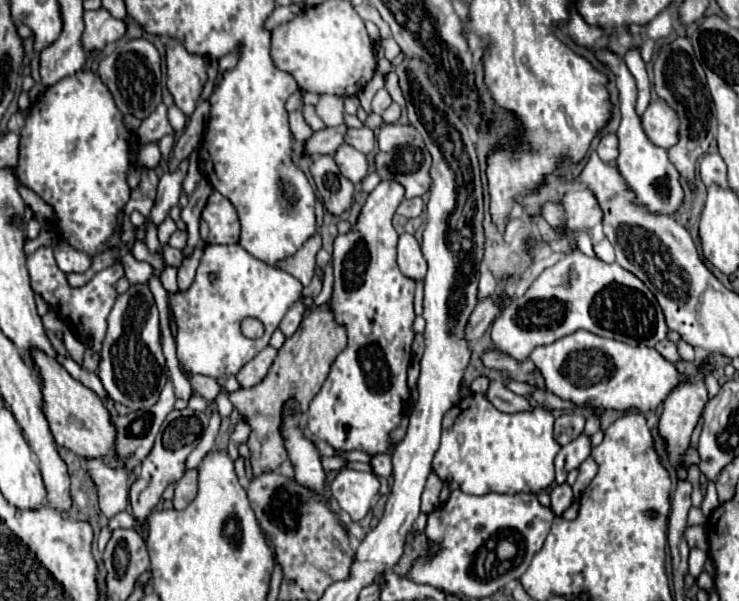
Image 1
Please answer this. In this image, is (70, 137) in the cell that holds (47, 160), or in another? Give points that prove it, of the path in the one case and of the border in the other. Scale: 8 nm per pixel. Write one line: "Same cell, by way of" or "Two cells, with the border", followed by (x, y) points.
Same cell, by way of (59, 140)

